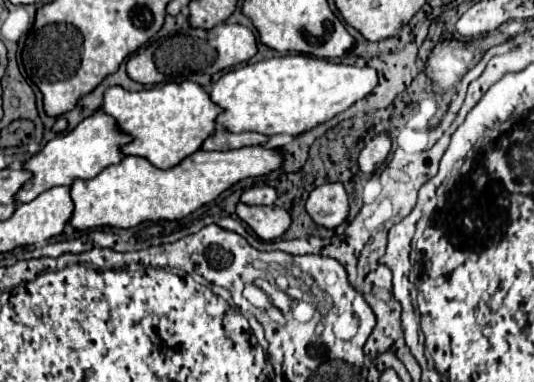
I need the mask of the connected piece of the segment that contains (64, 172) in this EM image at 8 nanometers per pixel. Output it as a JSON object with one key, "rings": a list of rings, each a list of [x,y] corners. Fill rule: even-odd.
{"rings":[[[98,109],[94,115],[80,121],[66,135],[58,135],[52,141],[48,141],[40,153],[36,153],[34,157],[30,157],[24,163],[24,169],[28,169],[32,173],[32,179],[20,187],[20,191],[16,193],[16,201],[28,203],[28,201],[36,199],[40,193],[44,193],[56,185],[72,185],[74,179],[86,181],[86,179],[96,177],[108,165],[122,161],[124,155],[122,155],[120,147],[128,141],[130,141],[130,137],[116,127],[116,121]]]}

